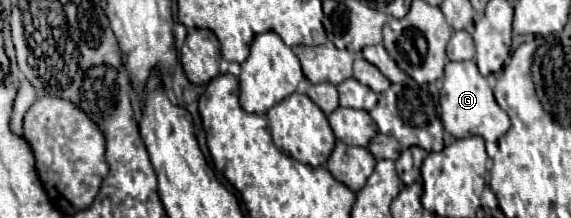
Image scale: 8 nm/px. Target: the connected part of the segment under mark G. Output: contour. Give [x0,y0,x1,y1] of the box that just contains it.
[441,60,511,160]

